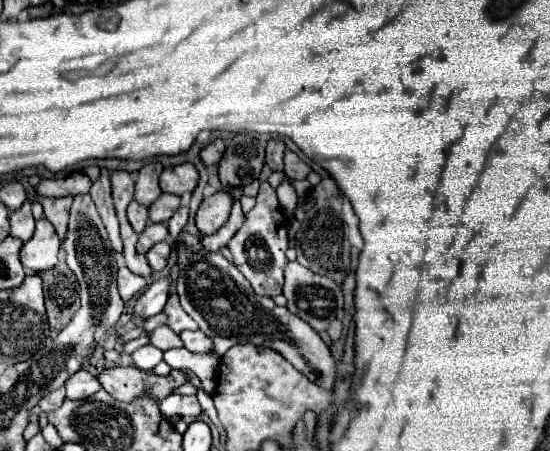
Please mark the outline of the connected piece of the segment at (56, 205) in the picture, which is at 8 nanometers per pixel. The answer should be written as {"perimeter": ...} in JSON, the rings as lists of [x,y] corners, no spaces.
{"perimeter":[[[34,195],[34,199],[44,207],[44,217],[54,225],[58,237],[64,239],[66,225],[68,225],[68,211],[70,211],[70,205],[72,205],[72,197],[50,199],[50,197],[42,197],[42,195]]]}

